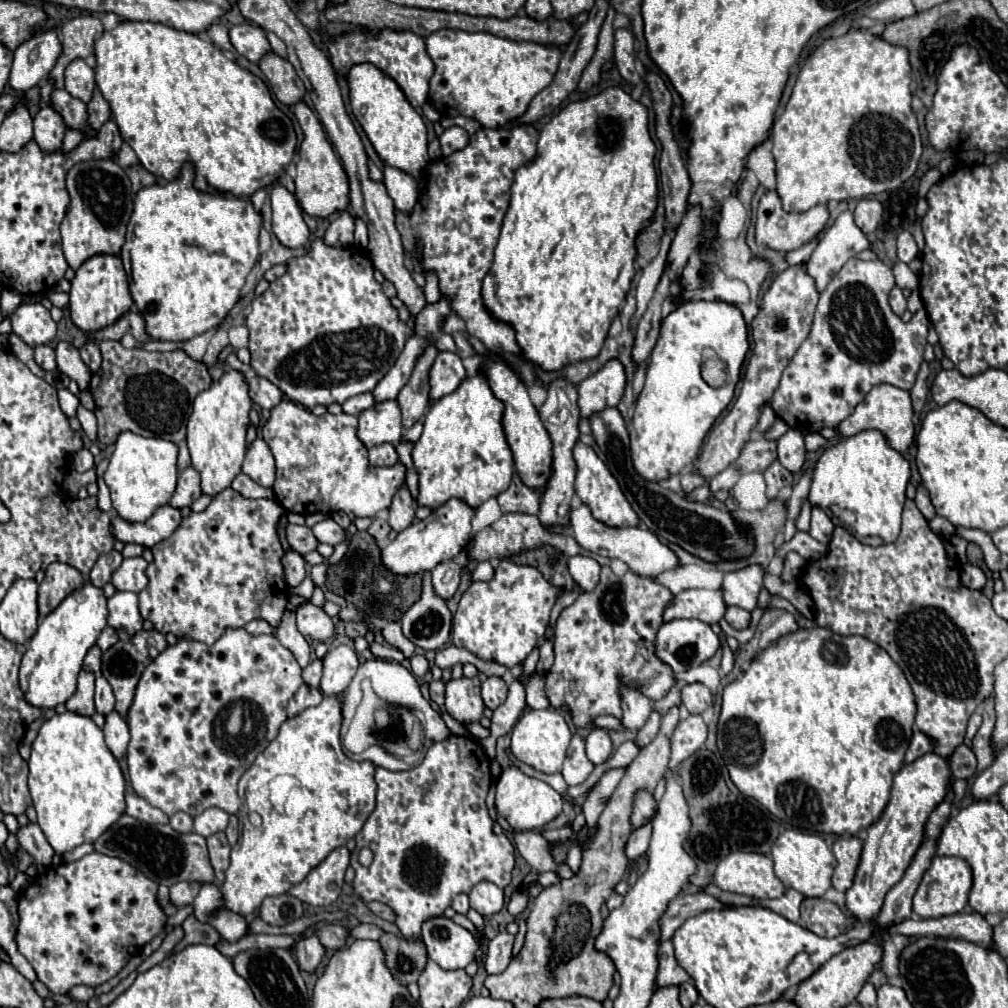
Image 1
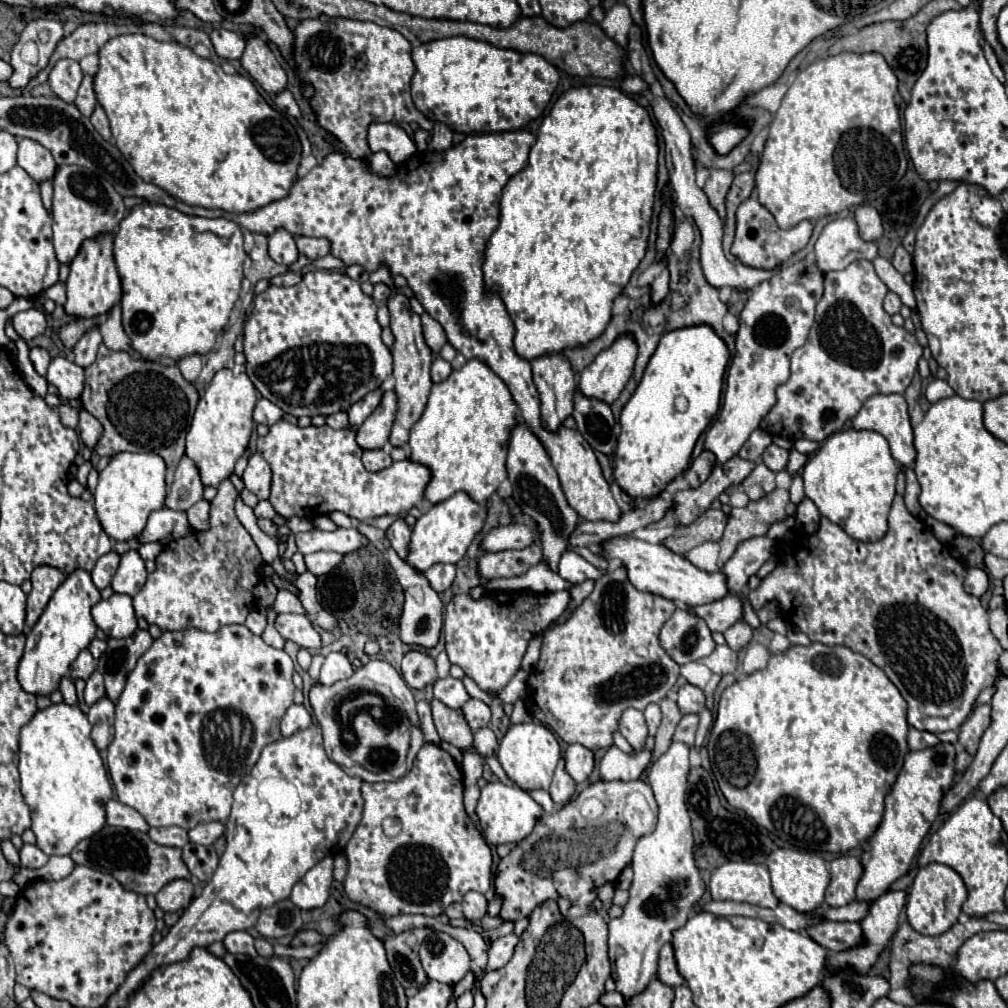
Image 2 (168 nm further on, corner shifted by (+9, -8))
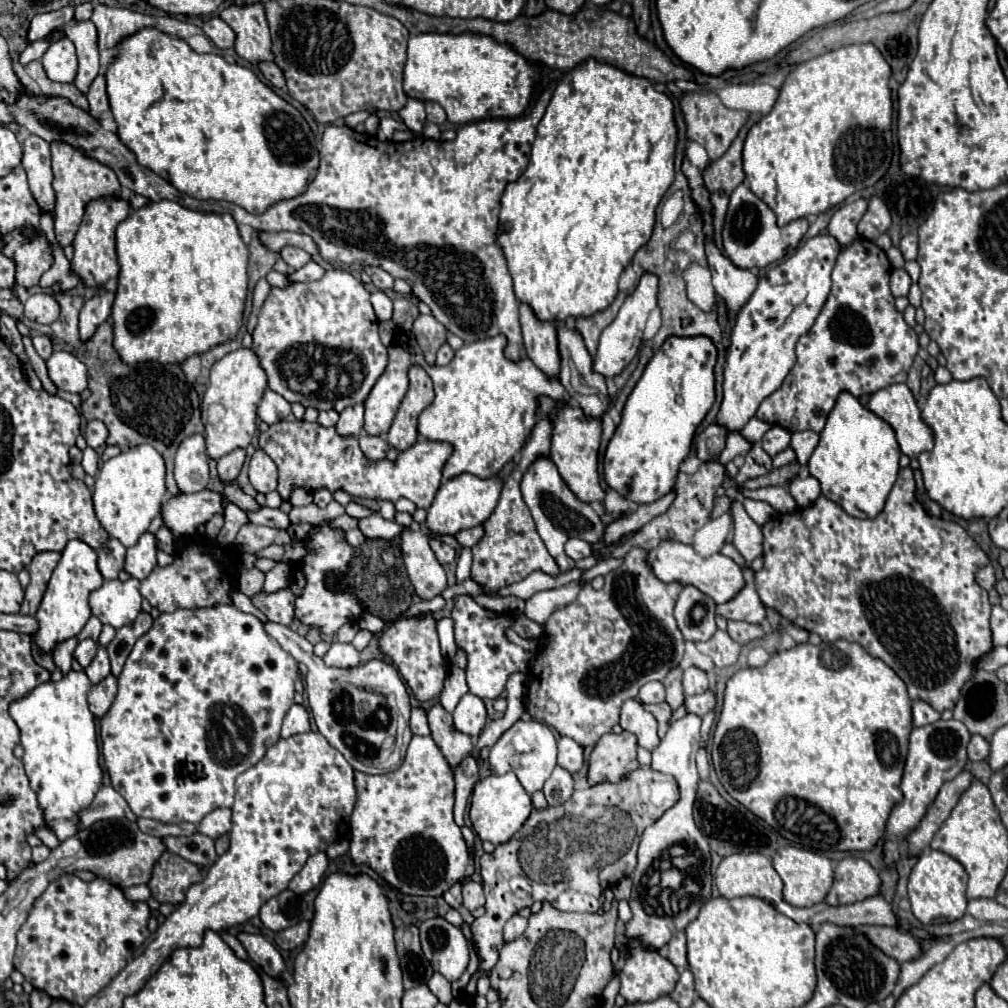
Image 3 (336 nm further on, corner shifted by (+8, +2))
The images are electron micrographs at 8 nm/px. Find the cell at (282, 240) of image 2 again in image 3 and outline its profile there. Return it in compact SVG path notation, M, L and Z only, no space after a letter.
M286 246L286 248L280 252L280 256L282 256L284 262L286 262L290 268L294 268L294 270L302 268L306 262L312 260L312 256L310 256L308 252L304 252L302 248L294 248L294 246Z

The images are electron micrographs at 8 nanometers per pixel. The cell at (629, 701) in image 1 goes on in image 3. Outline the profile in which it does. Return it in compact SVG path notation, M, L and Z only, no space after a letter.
M626 700L620 708L620 726L632 734L636 734L638 738L638 744L646 750L654 750L658 748L660 744L660 738L658 738L658 722L656 718L646 712L636 700Z

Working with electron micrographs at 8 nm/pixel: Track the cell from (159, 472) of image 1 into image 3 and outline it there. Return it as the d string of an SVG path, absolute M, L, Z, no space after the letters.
M148 444L130 448L106 460L96 474L94 484L96 518L112 538L120 540L126 548L134 546L138 538L148 530L150 522L160 514L164 494L166 486L162 456Z

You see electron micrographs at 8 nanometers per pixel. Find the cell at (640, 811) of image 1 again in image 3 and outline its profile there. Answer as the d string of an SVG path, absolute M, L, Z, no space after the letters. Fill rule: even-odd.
M638 768L622 782L604 782L576 790L562 806L532 810L522 830L508 844L500 844L492 854L480 858L486 914L470 924L480 964L464 992L470 998L478 994L476 980L488 976L498 962L506 920L522 908L532 906L532 902L550 902L560 912L598 912L604 904L604 890L634 872L642 832L672 808L674 802L678 802L678 782L674 782L674 776L652 768ZM520 876L526 878L530 886L526 898L518 896L516 890L510 890L510 878ZM552 878L560 878L560 882L552 882Z

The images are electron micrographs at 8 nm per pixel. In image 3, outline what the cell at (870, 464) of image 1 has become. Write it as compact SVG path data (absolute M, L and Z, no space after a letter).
M842 392L828 414L808 468L818 478L822 494L840 504L850 516L876 518L896 482L900 454L892 426L862 406L850 392Z

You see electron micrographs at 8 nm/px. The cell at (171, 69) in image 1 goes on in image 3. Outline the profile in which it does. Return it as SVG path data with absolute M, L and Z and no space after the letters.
M144 28L138 34L122 40L116 48L116 58L106 70L106 80L108 80L108 98L110 98L110 108L114 112L114 120L118 124L118 136L120 140L136 154L138 162L152 172L160 174L162 178L170 180L172 186L176 186L182 194L188 194L196 200L226 200L232 204L242 206L248 212L262 214L266 212L272 204L280 200L290 200L296 198L298 194L306 192L306 186L314 178L318 170L318 150L316 150L316 140L314 134L308 126L308 122L302 118L302 114L288 104L284 98L280 98L272 88L268 88L250 68L238 66L238 64L228 64L222 56L218 54L196 54L186 40L182 38L170 38L168 34L162 34L156 28Z

